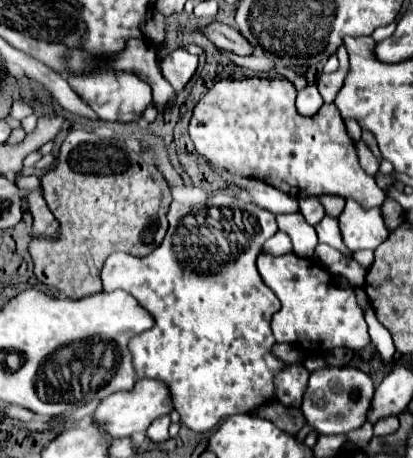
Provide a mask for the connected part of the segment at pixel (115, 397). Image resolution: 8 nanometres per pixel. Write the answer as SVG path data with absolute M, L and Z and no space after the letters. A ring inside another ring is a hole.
M141 379L135 383L135 387L131 391L113 393L111 397L105 397L101 401L99 409L95 409L93 421L111 437L129 437L137 431L147 431L147 427L151 425L153 419L157 419L161 415L169 415L171 409L173 409L173 403L171 403L167 387L155 379Z

